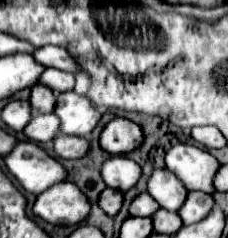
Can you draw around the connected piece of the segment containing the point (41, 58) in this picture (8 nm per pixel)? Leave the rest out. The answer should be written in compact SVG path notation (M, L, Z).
M42 46L42 48L36 48L32 52L34 60L38 64L44 64L46 68L52 66L52 68L58 68L58 70L68 70L68 72L78 72L76 68L76 62L70 58L70 54L60 48L60 46Z

